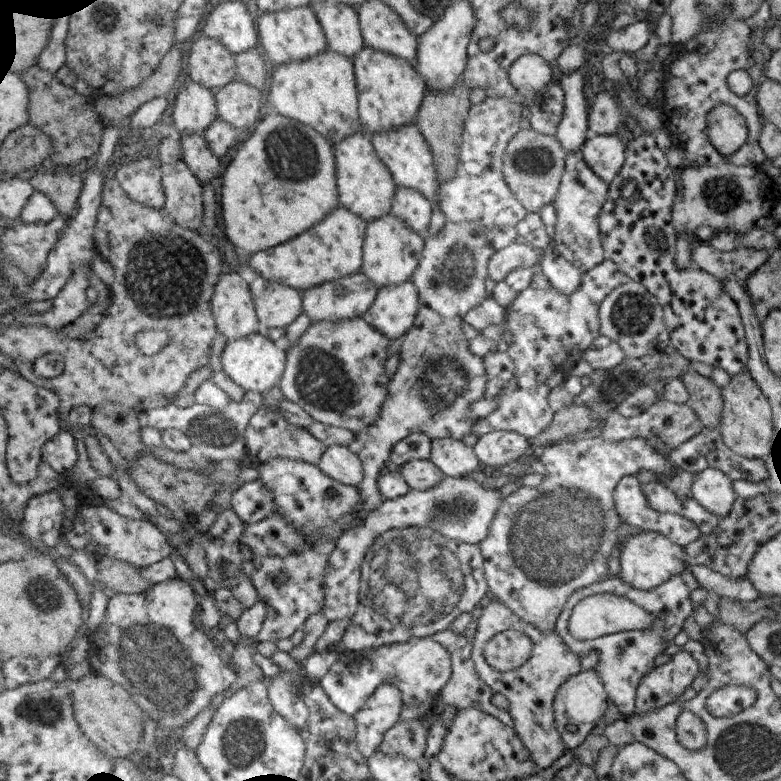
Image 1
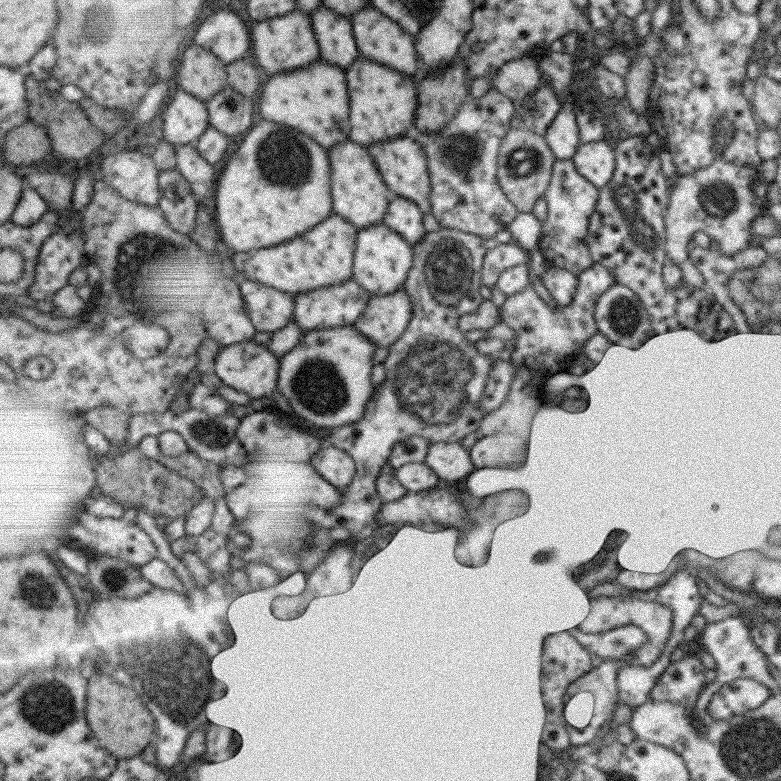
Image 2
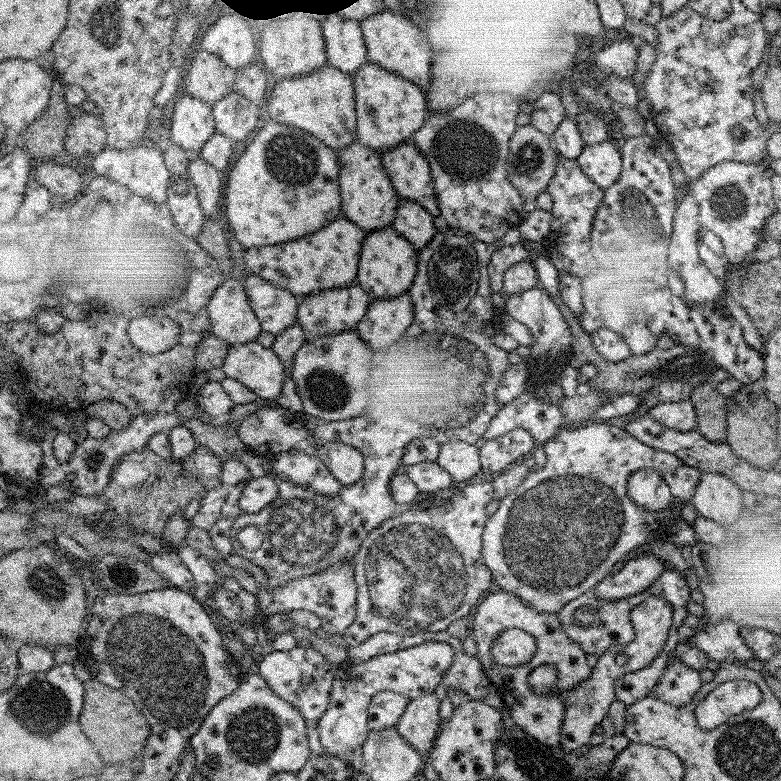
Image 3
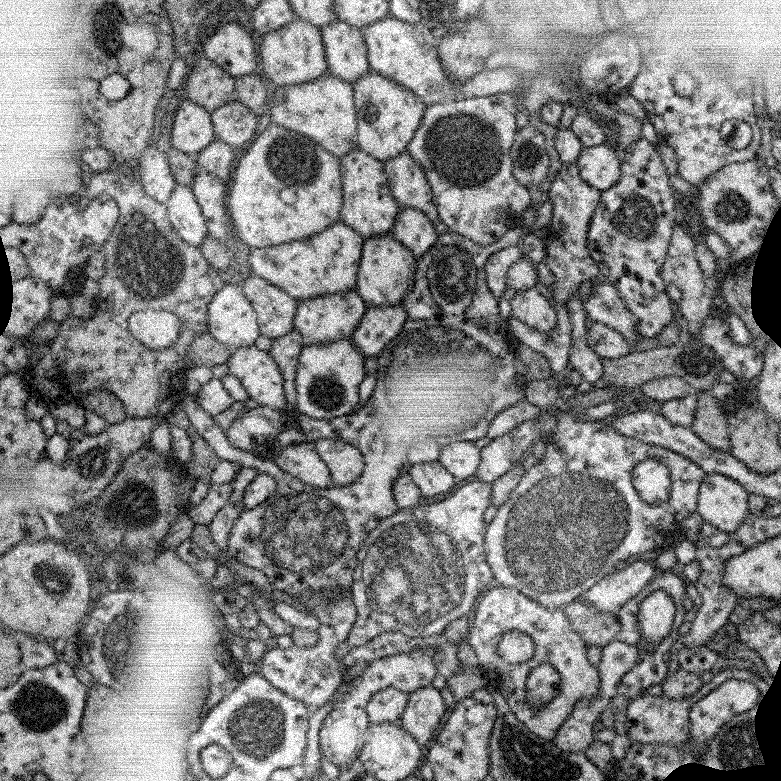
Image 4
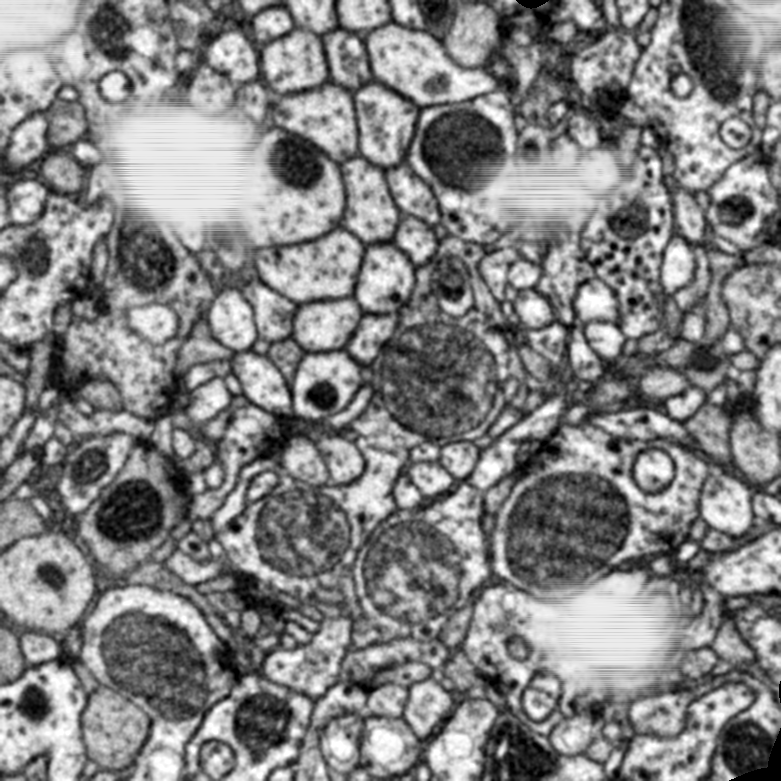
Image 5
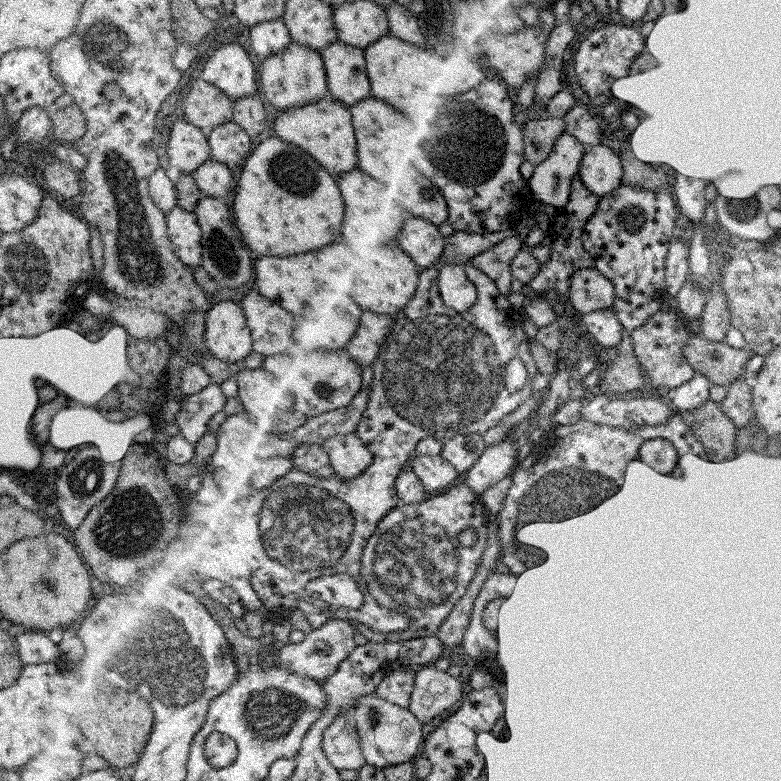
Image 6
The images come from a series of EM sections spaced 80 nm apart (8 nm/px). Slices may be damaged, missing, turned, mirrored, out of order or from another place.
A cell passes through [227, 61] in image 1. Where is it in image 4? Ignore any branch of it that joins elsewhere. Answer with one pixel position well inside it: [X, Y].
[210, 85]

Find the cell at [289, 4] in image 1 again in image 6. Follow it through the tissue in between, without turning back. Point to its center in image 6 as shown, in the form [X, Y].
[269, 38]

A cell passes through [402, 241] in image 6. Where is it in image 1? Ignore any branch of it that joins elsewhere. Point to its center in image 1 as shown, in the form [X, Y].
[410, 205]

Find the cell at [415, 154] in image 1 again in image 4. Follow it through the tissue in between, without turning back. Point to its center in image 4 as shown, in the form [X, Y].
[411, 187]

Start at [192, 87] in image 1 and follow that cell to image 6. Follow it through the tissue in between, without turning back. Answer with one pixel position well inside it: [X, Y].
[188, 148]

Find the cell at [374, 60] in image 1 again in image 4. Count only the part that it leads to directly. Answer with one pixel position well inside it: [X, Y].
[389, 114]

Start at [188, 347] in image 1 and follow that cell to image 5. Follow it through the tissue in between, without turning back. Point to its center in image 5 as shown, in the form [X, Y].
[125, 27]

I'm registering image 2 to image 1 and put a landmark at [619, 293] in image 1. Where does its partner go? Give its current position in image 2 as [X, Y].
[612, 295]

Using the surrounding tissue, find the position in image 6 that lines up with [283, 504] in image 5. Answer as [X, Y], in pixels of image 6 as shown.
[287, 497]

